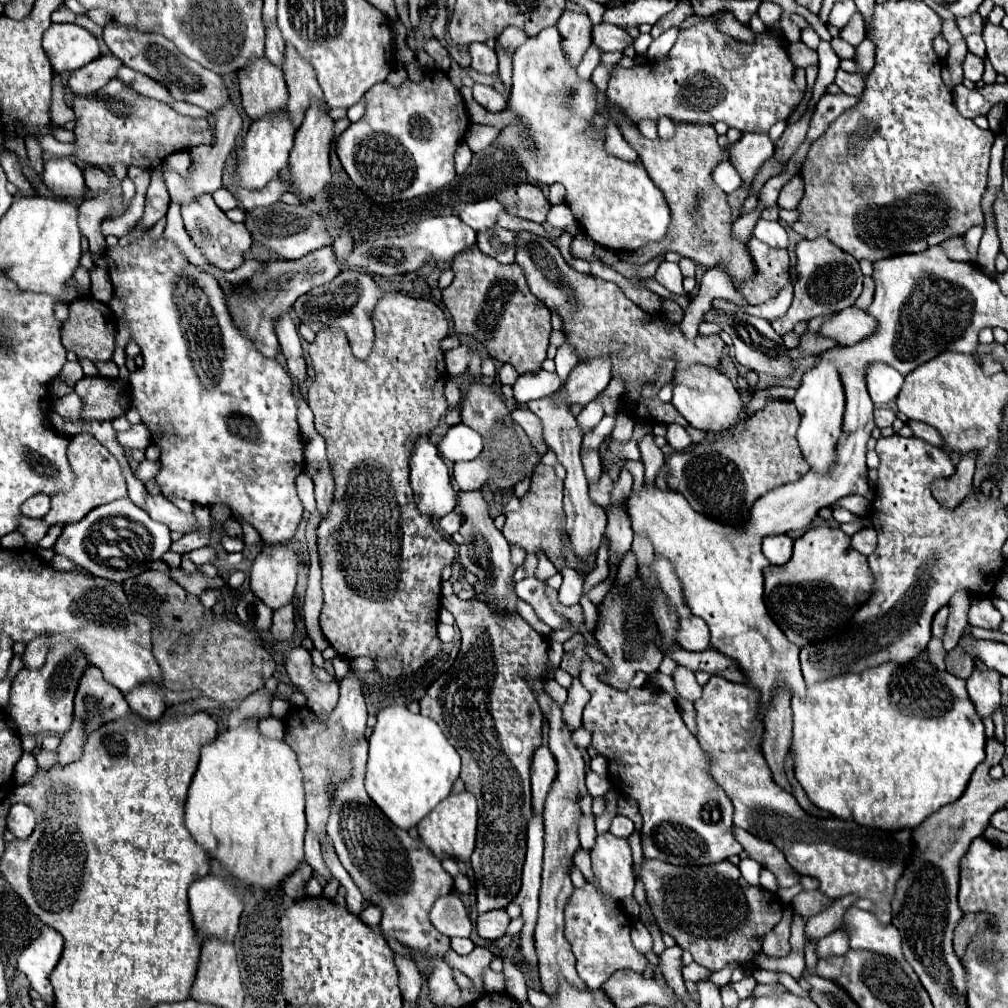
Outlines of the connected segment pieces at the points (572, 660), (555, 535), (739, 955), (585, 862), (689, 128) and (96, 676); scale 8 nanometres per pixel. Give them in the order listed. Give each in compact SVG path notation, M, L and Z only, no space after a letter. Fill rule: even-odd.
M582 645L582 647L578 647L578 649L574 651L574 655L572 655L572 653L570 653L570 655L564 655L560 667L562 667L566 673L570 673L572 677L578 677L578 675L580 675L580 665L582 665L584 659L588 659L588 655L586 655L586 649L584 649L584 645Z
M538 465L534 469L532 475L532 485L530 491L520 499L522 509L516 513L506 513L506 523L502 527L502 533L506 537L506 541L510 545L518 545L526 551L526 559L523 563L523 568L526 577L533 577L536 572L538 557L536 549L542 549L546 553L546 557L558 567L558 571L562 567L584 567L578 559L574 559L572 547L570 547L570 539L566 537L562 541L562 535L558 531L558 523L564 523L564 509L562 509L562 481L554 475L554 467L546 467L546 465ZM562 549L568 549L568 555L562 555Z
M644 861L638 877L644 883L648 903L654 911L656 923L662 933L668 933L676 939L678 947L684 951L690 951L694 961L710 971L718 971L730 963L746 969L754 969L754 957L762 951L762 939L768 931L772 931L780 919L782 919L782 903L780 899L772 893L762 889L762 887L752 887L746 883L746 897L744 897L744 885L742 885L742 875L736 865L730 861L720 861L714 865L704 865L696 867L676 867L664 861Z
M576 852L573 857L573 864L582 872L585 879L593 885L598 885L591 868L591 859L587 852Z
M626 117L618 121L618 127L624 139L636 149L650 179L660 187L672 211L672 227L668 235L660 243L652 243L640 251L632 251L630 255L626 255L626 261L642 265L654 259L658 253L676 251L708 269L718 263L724 263L732 281L746 279L748 275L752 275L752 261L748 259L746 245L734 241L734 237L730 235L732 217L730 217L730 207L726 203L726 193L718 189L710 177L712 169L722 161L720 145L716 141L718 135L714 127L680 123L676 125L676 135L670 141L646 139L638 131L638 127L632 125ZM700 191L708 191L708 197L700 197L698 195Z
M86 667L80 677L74 699L74 715L84 721L86 733L92 733L96 731L96 727L112 719L120 719L128 713L130 707L120 689L104 681L102 671L98 667Z

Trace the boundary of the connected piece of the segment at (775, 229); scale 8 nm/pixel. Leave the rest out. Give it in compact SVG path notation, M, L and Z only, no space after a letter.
M760 219L754 227L754 237L764 241L770 247L788 247L788 235L786 229L778 221L764 221Z

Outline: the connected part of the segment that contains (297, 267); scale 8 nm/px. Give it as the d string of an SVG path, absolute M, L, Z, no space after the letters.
M322 247L316 249L300 259L294 261L268 261L264 263L262 273L252 275L248 281L242 281L234 285L234 291L226 295L228 311L232 315L234 325L240 329L240 333L246 339L252 339L254 347L264 355L264 357L276 357L278 355L278 337L276 337L276 319L286 315L292 307L292 303L308 293L312 287L320 287L328 281L332 281L346 265L338 265L332 247Z

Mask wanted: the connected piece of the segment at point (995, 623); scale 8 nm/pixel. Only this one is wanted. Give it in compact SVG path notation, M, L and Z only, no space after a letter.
M976 597L972 599L972 605L968 609L968 623L972 627L998 631L1002 623L1002 615L992 607L992 603L986 597Z

